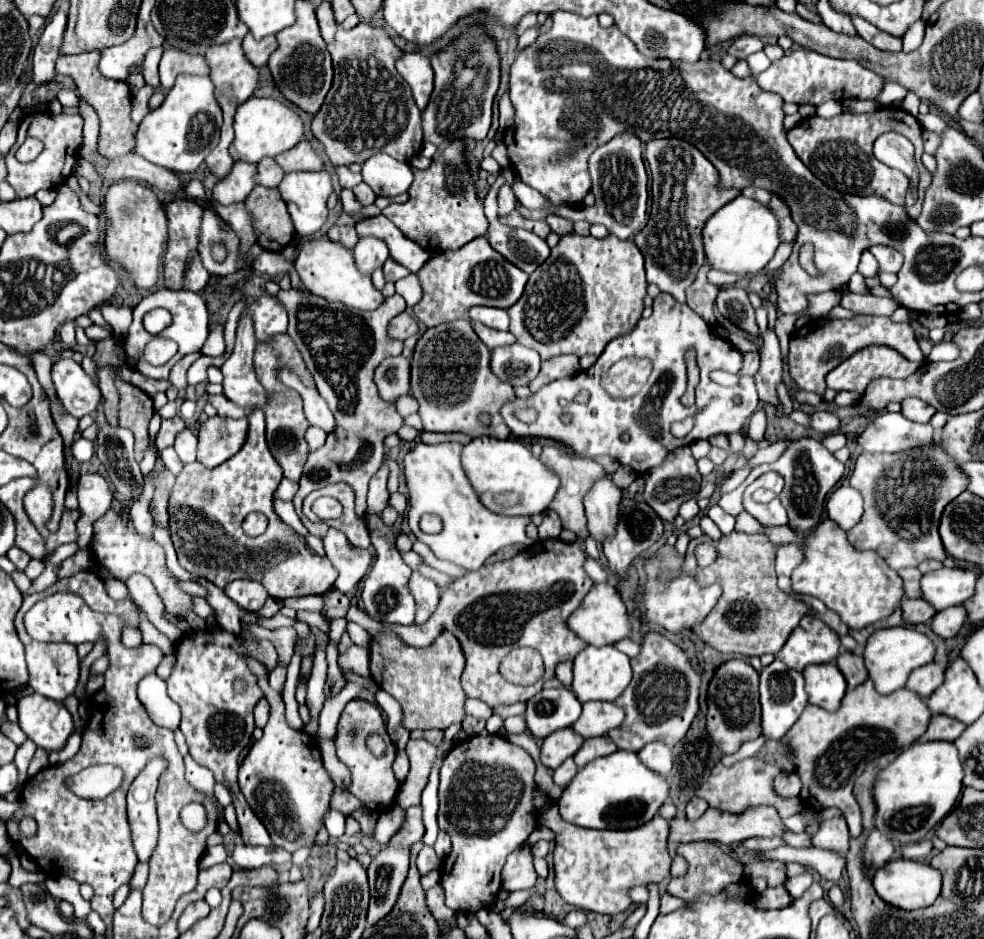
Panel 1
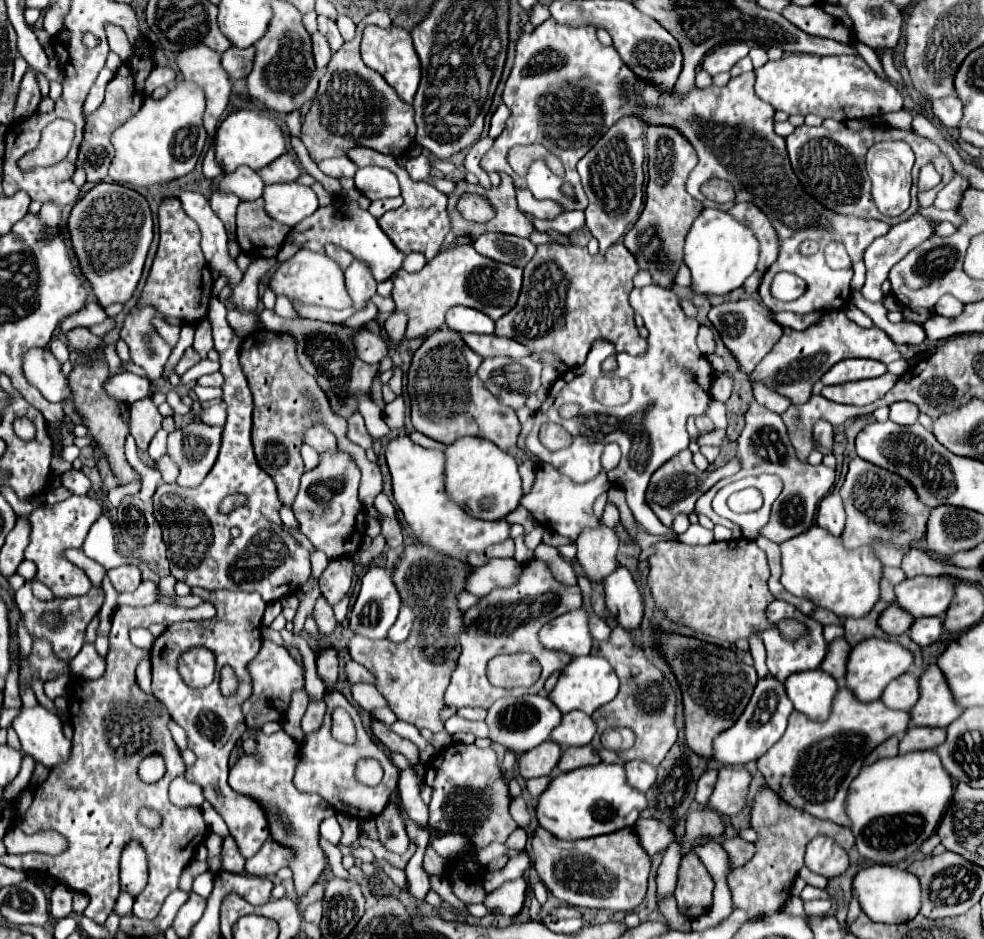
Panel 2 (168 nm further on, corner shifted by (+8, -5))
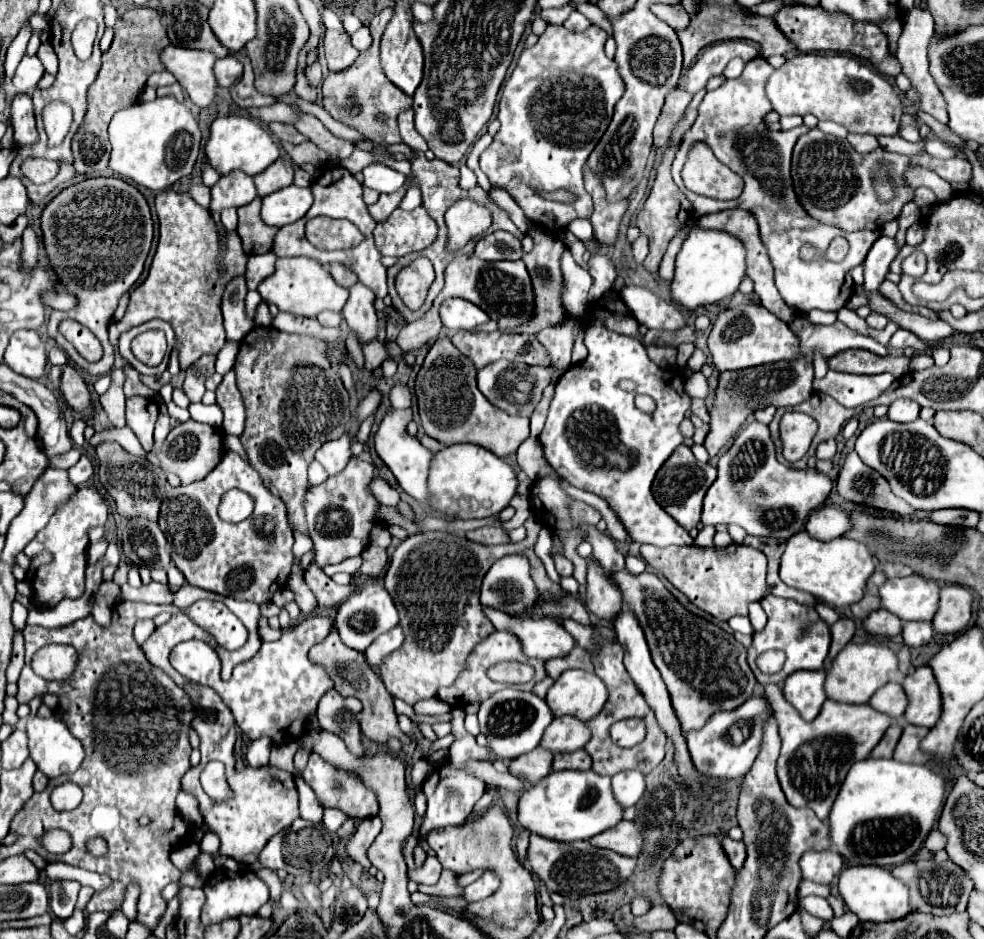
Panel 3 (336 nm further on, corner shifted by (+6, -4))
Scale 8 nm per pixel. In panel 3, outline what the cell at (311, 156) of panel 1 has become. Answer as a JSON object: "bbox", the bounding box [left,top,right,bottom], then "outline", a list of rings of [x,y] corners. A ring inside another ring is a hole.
{"bbox":[253,158,295,196],"outline":[[[287,158],[275,160],[263,174],[257,174],[253,178],[255,186],[259,190],[259,196],[267,196],[283,186],[293,184],[293,174],[295,174],[295,168]]]}

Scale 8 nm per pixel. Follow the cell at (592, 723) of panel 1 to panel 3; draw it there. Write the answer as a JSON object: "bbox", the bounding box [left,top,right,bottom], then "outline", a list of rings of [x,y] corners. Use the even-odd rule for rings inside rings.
{"bbox":[541,716,591,754],"outline":[[[557,716],[549,724],[541,740],[541,746],[551,750],[553,754],[571,752],[571,750],[585,748],[589,738],[591,738],[591,730],[587,728],[585,722],[579,722],[579,718],[573,718],[573,716]]]}

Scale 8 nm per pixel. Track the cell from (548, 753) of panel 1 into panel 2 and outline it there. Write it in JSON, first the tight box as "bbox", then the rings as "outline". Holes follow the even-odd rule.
{"bbox":[519,741,561,779],"outline":[[[545,741],[545,745],[539,745],[537,749],[531,749],[519,757],[519,773],[523,779],[551,775],[559,763],[559,757],[561,747],[553,741]]]}

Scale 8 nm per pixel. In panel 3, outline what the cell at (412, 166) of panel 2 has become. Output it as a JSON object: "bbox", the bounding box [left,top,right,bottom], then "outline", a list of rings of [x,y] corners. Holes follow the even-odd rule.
{"bbox":[401,184,421,210],"outline":[[[413,184],[413,186],[409,186],[409,190],[407,190],[407,194],[405,194],[403,202],[401,202],[401,208],[403,210],[413,210],[419,204],[421,204],[421,192],[419,192],[419,186]]]}

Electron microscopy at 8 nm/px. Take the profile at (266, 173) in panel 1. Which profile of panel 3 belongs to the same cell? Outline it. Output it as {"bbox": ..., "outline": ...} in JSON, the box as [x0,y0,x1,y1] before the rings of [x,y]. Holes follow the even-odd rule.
{"bbox":[211,170,257,248],"outline":[[[233,170],[227,176],[221,176],[219,182],[211,188],[211,216],[220,234],[221,248],[225,248],[225,228],[221,224],[220,214],[223,208],[239,208],[257,198],[257,188],[251,176],[241,170]]]}

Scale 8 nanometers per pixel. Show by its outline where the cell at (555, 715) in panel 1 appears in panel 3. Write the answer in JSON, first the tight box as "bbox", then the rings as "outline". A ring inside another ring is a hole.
{"bbox":[479,688,553,760],"outline":[[[505,688],[485,700],[479,708],[479,724],[481,734],[489,740],[489,748],[497,758],[513,760],[521,754],[531,752],[539,746],[545,728],[553,722],[553,710],[545,700],[535,696],[533,692],[521,692],[515,688]]]}

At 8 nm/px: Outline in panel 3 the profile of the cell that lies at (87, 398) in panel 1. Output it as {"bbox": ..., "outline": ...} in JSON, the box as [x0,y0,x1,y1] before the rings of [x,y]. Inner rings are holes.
{"bbox":[5,330,47,380],"outline":[[[19,330],[5,350],[5,364],[21,376],[43,380],[47,376],[47,348],[35,330]]]}

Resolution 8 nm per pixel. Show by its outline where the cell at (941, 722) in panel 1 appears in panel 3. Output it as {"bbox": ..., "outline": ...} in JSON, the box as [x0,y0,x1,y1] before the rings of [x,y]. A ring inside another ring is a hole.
{"bbox":[893,726,933,764],"outline":[[[907,726],[901,734],[901,740],[895,748],[893,758],[899,762],[915,762],[915,764],[929,764],[933,762],[933,756],[921,750],[921,740],[927,736],[929,728],[915,728],[915,726]]]}

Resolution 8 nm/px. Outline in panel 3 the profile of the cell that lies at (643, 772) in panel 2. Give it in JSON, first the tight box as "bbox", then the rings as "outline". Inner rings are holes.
{"bbox":[613,770,645,806],"outline":[[[625,770],[613,776],[613,794],[615,798],[625,806],[633,806],[637,804],[637,800],[643,796],[645,792],[645,774],[641,774],[639,770]]]}

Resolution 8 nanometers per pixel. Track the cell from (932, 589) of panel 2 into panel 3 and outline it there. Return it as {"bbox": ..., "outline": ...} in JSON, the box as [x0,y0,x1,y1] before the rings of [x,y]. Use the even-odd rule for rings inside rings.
{"bbox":[881,574,941,620],"outline":[[[919,574],[907,578],[891,578],[881,588],[883,608],[907,620],[933,620],[939,608],[941,586],[935,580],[927,580]]]}

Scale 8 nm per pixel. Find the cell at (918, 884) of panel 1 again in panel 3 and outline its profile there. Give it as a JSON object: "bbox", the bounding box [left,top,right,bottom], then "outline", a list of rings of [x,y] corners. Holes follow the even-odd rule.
{"bbox":[839,866,911,922],"outline":[[[853,866],[845,868],[839,876],[839,894],[847,908],[859,916],[861,922],[891,922],[901,920],[911,912],[909,892],[901,880],[895,880],[887,868]]]}

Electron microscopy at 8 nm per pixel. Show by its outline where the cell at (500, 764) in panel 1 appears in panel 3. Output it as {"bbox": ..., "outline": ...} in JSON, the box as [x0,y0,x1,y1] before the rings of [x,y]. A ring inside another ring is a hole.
{"bbox":[421,708,491,836],"outline":[[[455,708],[453,710],[453,734],[455,734],[455,742],[453,746],[449,748],[449,756],[447,760],[437,768],[433,770],[433,774],[427,776],[427,780],[423,782],[423,792],[427,796],[427,814],[423,818],[423,826],[421,826],[421,836],[427,836],[427,832],[431,828],[439,828],[439,826],[459,826],[463,824],[475,802],[483,796],[485,792],[485,782],[481,778],[477,778],[475,774],[469,774],[463,766],[467,762],[473,762],[473,760],[479,760],[479,762],[489,762],[491,760],[491,750],[489,748],[481,748],[477,742],[475,742],[475,736],[471,736],[469,732],[465,732],[463,728],[463,718],[465,718],[465,712],[463,708]]]}

